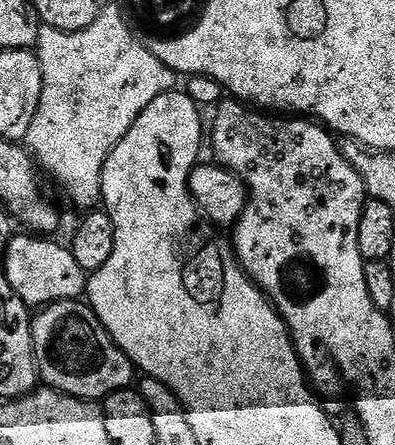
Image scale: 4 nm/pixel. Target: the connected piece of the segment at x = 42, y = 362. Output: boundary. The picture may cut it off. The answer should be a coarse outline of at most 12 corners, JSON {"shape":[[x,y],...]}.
{"shape":[[82,300],[31,322],[38,376],[95,403],[137,377]]}

